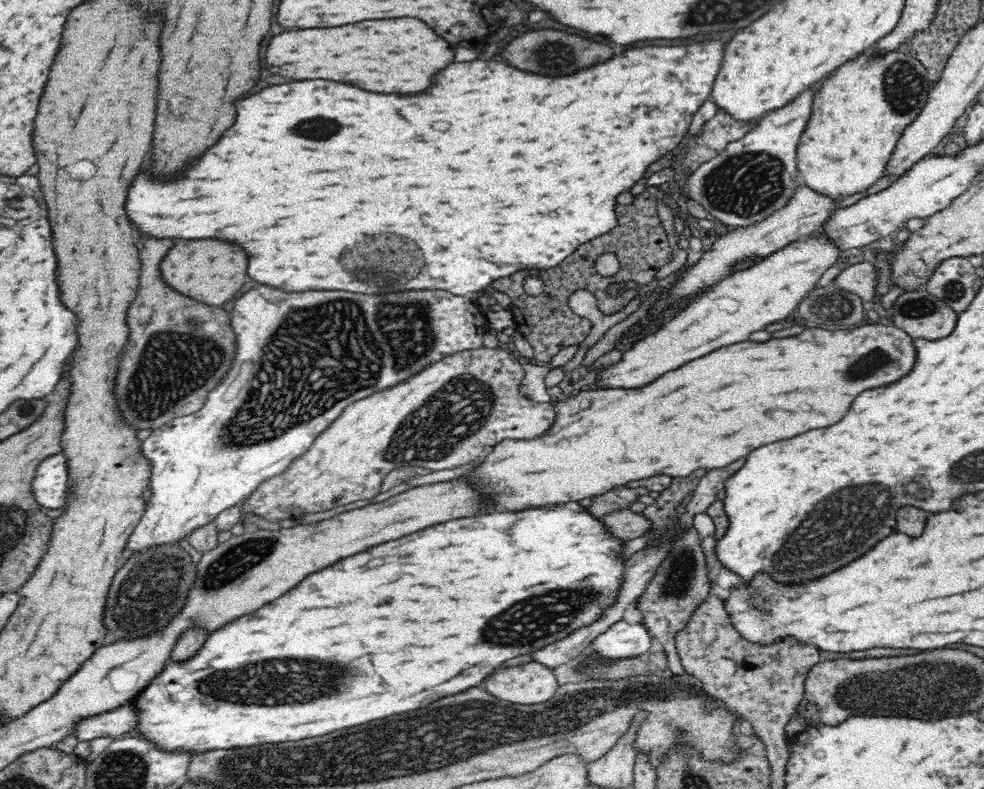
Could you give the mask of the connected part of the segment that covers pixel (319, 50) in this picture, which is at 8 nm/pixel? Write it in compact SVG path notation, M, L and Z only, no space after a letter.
M416 18L402 20L366 20L342 28L308 28L278 34L270 40L266 50L266 68L270 74L290 76L292 80L336 80L354 82L364 90L380 94L410 94L422 92L430 86L432 76L454 62L454 50L446 40L434 34L424 22Z

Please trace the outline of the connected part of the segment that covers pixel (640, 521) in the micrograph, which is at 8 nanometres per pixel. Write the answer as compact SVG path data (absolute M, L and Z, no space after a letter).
M630 508L617 510L599 518L604 522L606 531L620 540L632 540L652 531L651 522L640 513L634 513Z

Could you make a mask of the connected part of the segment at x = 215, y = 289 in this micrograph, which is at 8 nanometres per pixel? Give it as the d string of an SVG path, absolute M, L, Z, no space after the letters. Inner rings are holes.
M182 240L170 248L160 266L164 283L176 292L212 306L221 306L232 300L246 282L246 254L242 248L218 240ZM222 276L222 278L214 278Z

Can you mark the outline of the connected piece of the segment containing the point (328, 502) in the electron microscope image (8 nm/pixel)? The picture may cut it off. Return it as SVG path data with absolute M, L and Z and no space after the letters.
M480 347L471 351L455 352L443 356L439 361L419 370L419 373L399 382L394 388L372 394L364 400L356 400L356 404L348 404L344 414L334 420L326 430L316 437L312 448L303 452L304 456L296 457L289 467L278 476L266 479L248 500L243 502L241 515L246 512L258 514L270 522L278 522L284 518L296 519L302 514L314 514L332 510L356 500L374 498L380 494L382 480L390 470L406 466L420 466L420 469L446 470L456 468L466 462L478 461L486 453L484 448L493 446L504 439L534 440L548 432L556 420L556 409L552 402L536 403L528 400L520 392L524 380L524 367L517 360L518 354L502 347Z

